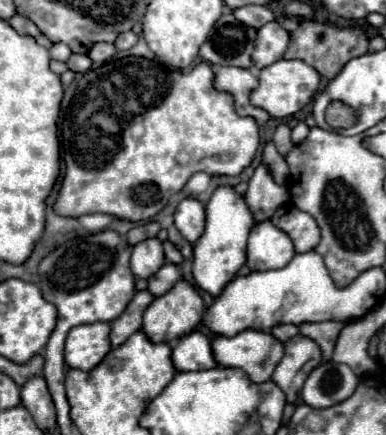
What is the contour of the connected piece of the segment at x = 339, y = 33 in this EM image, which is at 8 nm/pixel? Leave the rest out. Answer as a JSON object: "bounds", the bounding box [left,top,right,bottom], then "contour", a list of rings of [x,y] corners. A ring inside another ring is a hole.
{"bounds":[285,20,369,80],"contour":[[[303,20],[299,24],[299,28],[291,34],[291,46],[285,52],[285,58],[299,58],[299,60],[311,64],[327,80],[333,80],[343,70],[347,60],[363,56],[363,54],[367,54],[367,50],[369,50],[367,36],[355,28],[337,28],[329,22]]]}

